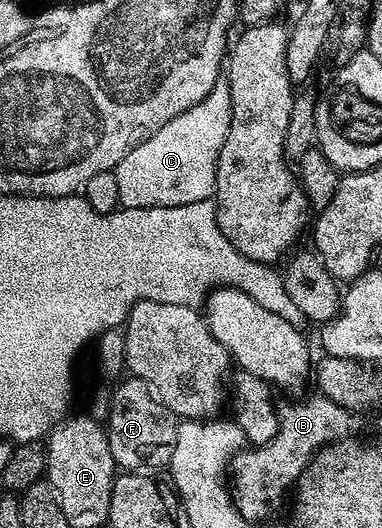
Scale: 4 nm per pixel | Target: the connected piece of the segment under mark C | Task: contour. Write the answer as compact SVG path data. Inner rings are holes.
M220 78L197 106L165 122L161 130L121 158L113 170L118 203L125 208L164 208L211 200L215 195L217 158L229 134L230 121L231 91L226 79Z

